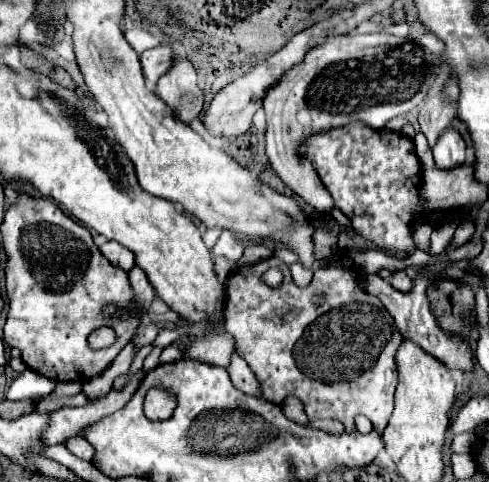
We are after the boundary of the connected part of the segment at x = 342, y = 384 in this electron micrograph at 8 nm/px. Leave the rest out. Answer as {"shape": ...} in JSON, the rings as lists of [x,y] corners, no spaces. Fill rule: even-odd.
{"shape":[[[277,257],[265,259],[255,265],[237,269],[227,279],[227,303],[225,303],[225,329],[235,339],[237,353],[249,363],[257,375],[263,397],[275,405],[293,395],[305,405],[309,419],[339,419],[345,423],[347,431],[353,431],[355,415],[365,415],[371,419],[373,427],[383,433],[391,413],[393,413],[393,393],[397,385],[397,367],[395,351],[401,345],[403,337],[399,335],[391,315],[383,303],[369,295],[359,285],[359,275],[355,269],[341,263],[325,263],[313,273],[313,281],[307,287],[297,287],[289,265]],[[277,267],[283,271],[283,283],[279,289],[271,289],[261,283],[261,275]],[[321,297],[321,303],[315,305],[313,299]]]}

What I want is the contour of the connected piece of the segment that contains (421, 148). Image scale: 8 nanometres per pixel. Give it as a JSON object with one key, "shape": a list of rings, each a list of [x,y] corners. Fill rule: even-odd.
{"shape":[[[421,132],[417,133],[413,139],[416,155],[425,164],[425,167],[435,166],[433,154],[428,147],[427,139]]]}

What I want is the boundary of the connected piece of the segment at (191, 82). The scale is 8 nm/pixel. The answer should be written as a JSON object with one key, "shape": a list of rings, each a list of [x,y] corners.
{"shape":[[[175,55],[171,69],[159,79],[155,93],[183,119],[189,123],[203,109],[203,91],[197,81],[197,73],[193,65]]]}

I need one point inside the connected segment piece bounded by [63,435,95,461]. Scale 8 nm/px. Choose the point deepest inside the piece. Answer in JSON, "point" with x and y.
{"point":[78,446]}

